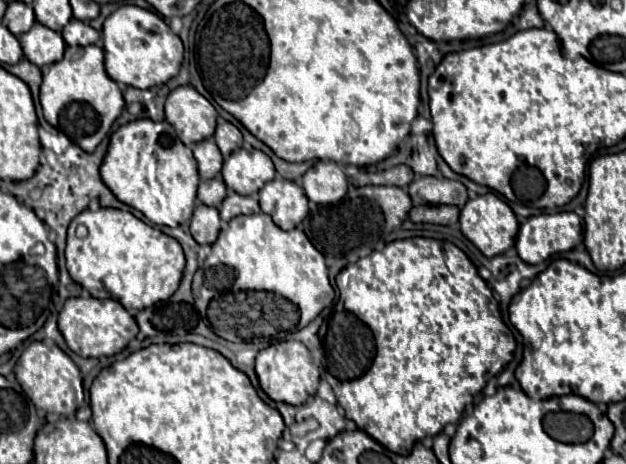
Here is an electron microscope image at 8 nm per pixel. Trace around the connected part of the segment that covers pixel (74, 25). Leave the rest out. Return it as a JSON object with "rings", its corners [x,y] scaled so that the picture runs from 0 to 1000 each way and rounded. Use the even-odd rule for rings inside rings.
{"rings":[[[113,39],[97,73],[107,99],[142,99],[142,95],[155,95],[158,86],[158,69],[149,65],[139,47],[129,47],[123,39]]]}

